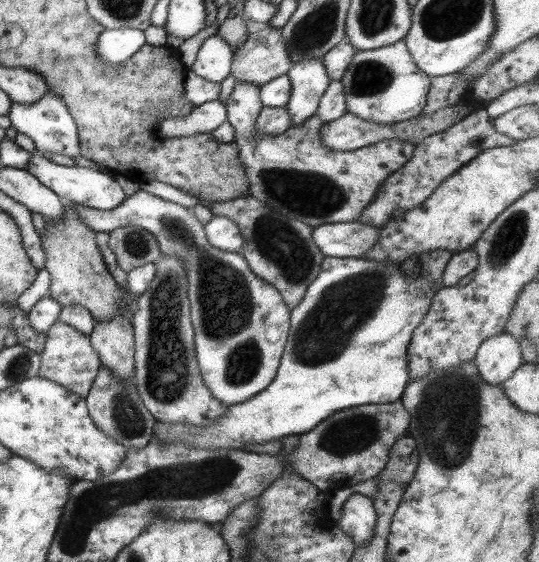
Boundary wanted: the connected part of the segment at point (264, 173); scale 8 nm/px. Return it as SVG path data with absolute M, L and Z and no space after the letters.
M239 81L235 83L232 91L226 96L226 121L233 128L234 136L232 144L237 146L237 160L245 169L247 178L246 196L253 196L258 201L263 201L274 211L280 212L293 220L300 220L309 227L317 227L322 224L341 222L353 222L370 206L375 199L377 187L387 179L392 172L403 167L405 162L411 159L415 145L405 143L403 140L381 140L381 142L349 150L349 152L333 152L321 144L319 131L323 127L323 121L319 120L315 113L307 120L301 121L297 126L290 126L285 132L271 136L255 130L255 120L263 108L260 100L259 85Z

